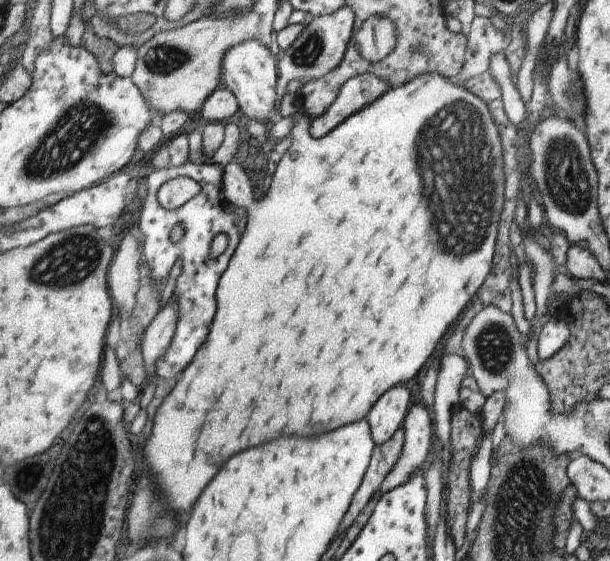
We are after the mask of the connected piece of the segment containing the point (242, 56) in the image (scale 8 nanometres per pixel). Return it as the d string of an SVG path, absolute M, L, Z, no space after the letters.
M258 40L244 41L236 47L230 47L222 59L223 87L228 87L238 100L240 109L249 118L257 121L276 121L281 116L278 107L278 78L276 73L278 56L272 55L269 47L264 47Z

